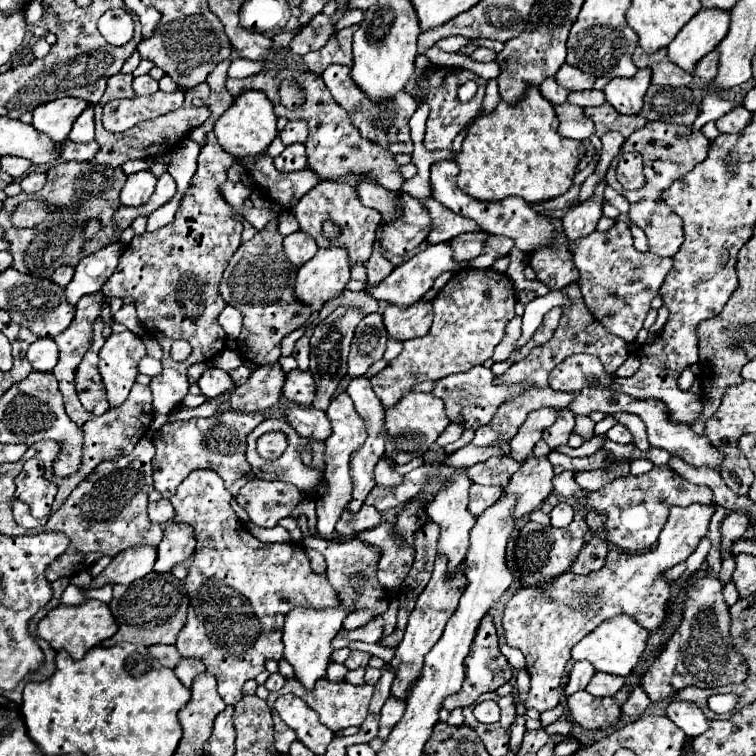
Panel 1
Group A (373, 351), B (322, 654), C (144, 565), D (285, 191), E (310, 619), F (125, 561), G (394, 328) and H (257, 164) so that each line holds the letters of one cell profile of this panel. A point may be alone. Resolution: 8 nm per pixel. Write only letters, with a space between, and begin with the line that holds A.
A
B E
C F
D H
G

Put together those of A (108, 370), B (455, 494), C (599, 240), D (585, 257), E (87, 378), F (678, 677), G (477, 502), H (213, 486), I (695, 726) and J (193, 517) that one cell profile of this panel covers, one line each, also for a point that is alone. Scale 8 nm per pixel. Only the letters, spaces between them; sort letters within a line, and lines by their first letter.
A
B
C D
E
F
G
H J
I

